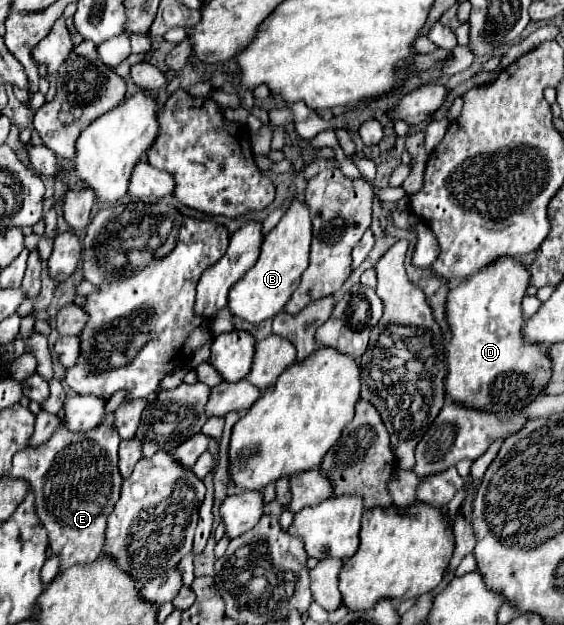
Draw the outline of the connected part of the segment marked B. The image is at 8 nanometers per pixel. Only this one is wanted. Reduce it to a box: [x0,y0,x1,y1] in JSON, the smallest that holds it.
[229,201,311,323]

